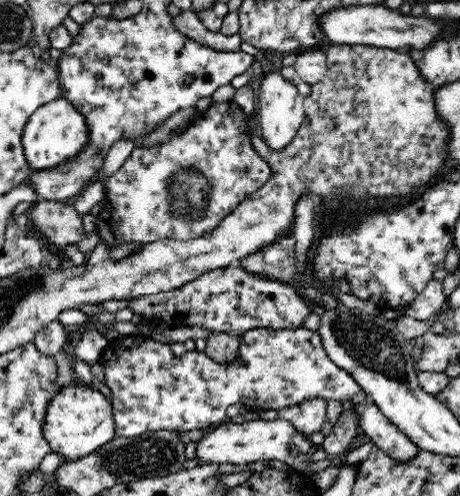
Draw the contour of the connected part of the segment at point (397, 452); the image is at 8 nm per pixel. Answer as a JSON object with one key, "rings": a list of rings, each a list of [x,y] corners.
{"rings":[[[256,328],[240,337],[238,356],[226,364],[212,360],[202,351],[186,351],[181,356],[172,353],[170,343],[146,340],[136,346],[116,346],[114,341],[104,349],[98,362],[101,363],[105,384],[112,392],[112,409],[116,434],[121,437],[135,437],[148,431],[200,430],[212,424],[220,425],[227,421],[226,408],[234,404],[242,404],[247,410],[282,410],[298,405],[306,400],[322,398],[323,400],[352,401],[354,413],[360,419],[360,429],[371,438],[375,448],[383,450],[395,461],[408,464],[418,454],[416,446],[398,427],[389,421],[380,408],[373,404],[363,392],[362,387],[354,381],[354,377],[339,367],[326,354],[322,345],[322,337],[316,331],[304,328],[296,330],[274,330],[272,328]]]}

